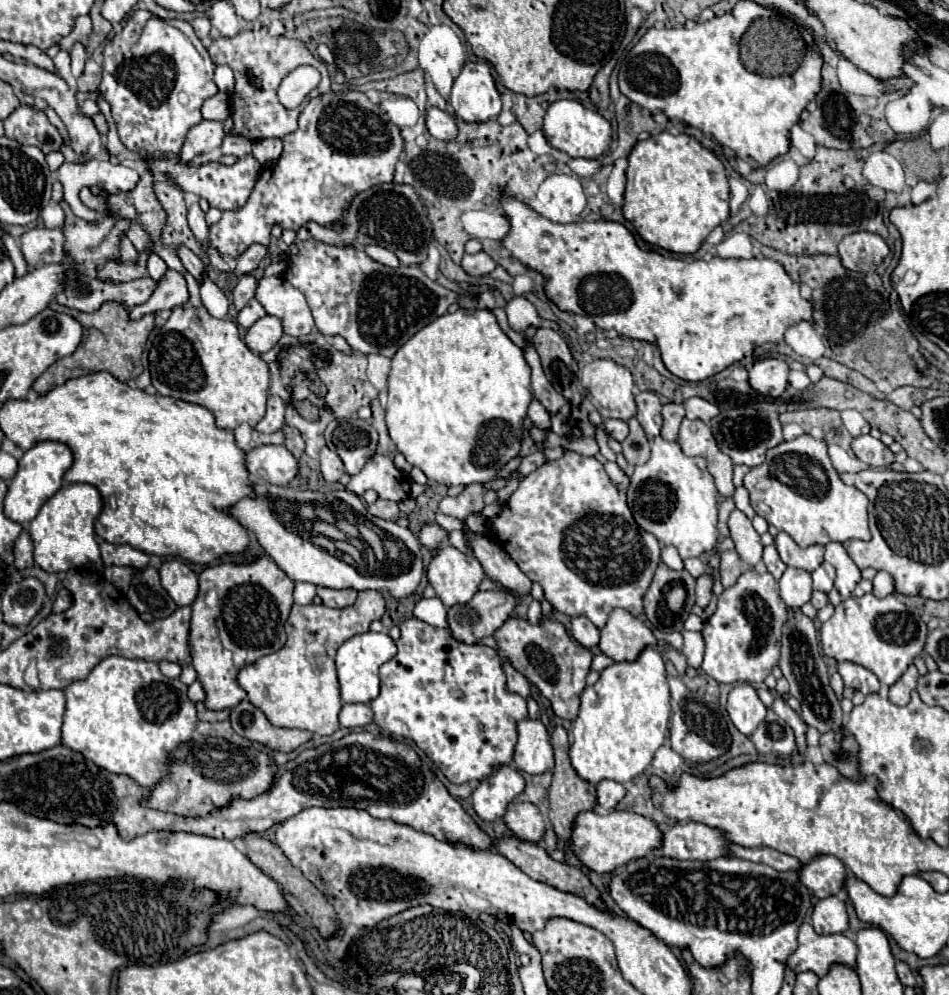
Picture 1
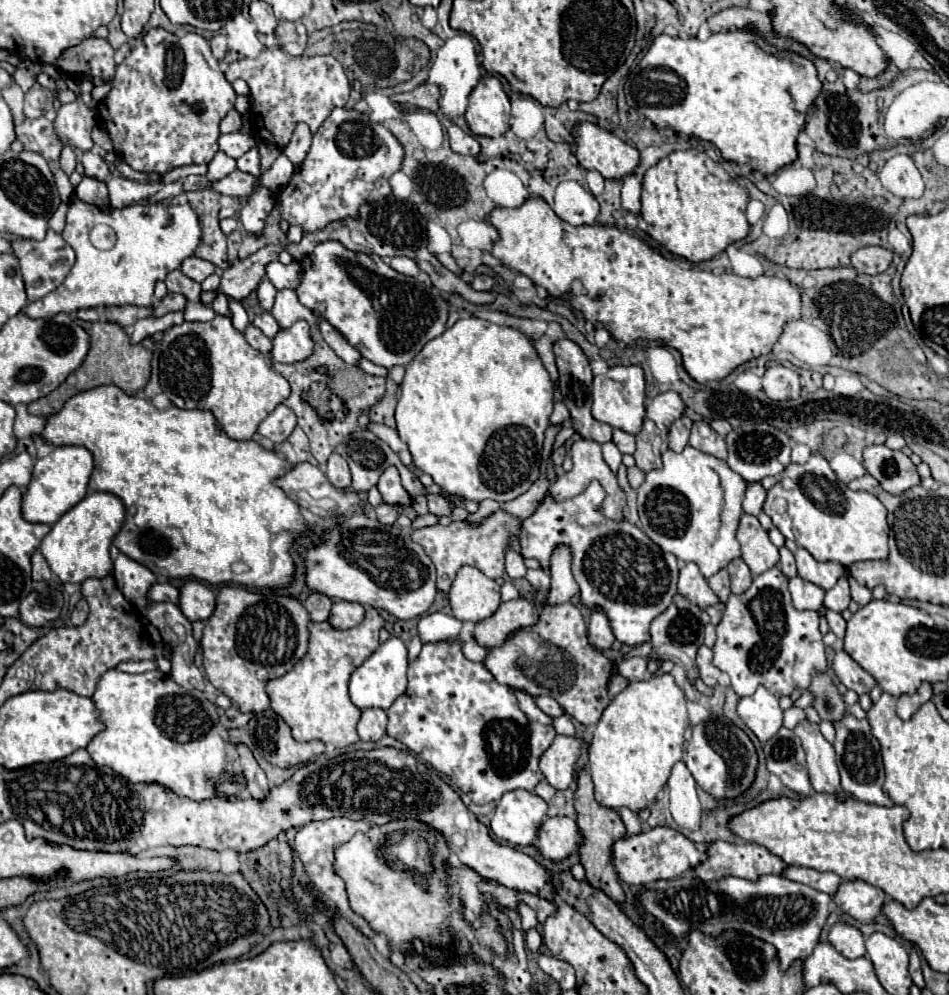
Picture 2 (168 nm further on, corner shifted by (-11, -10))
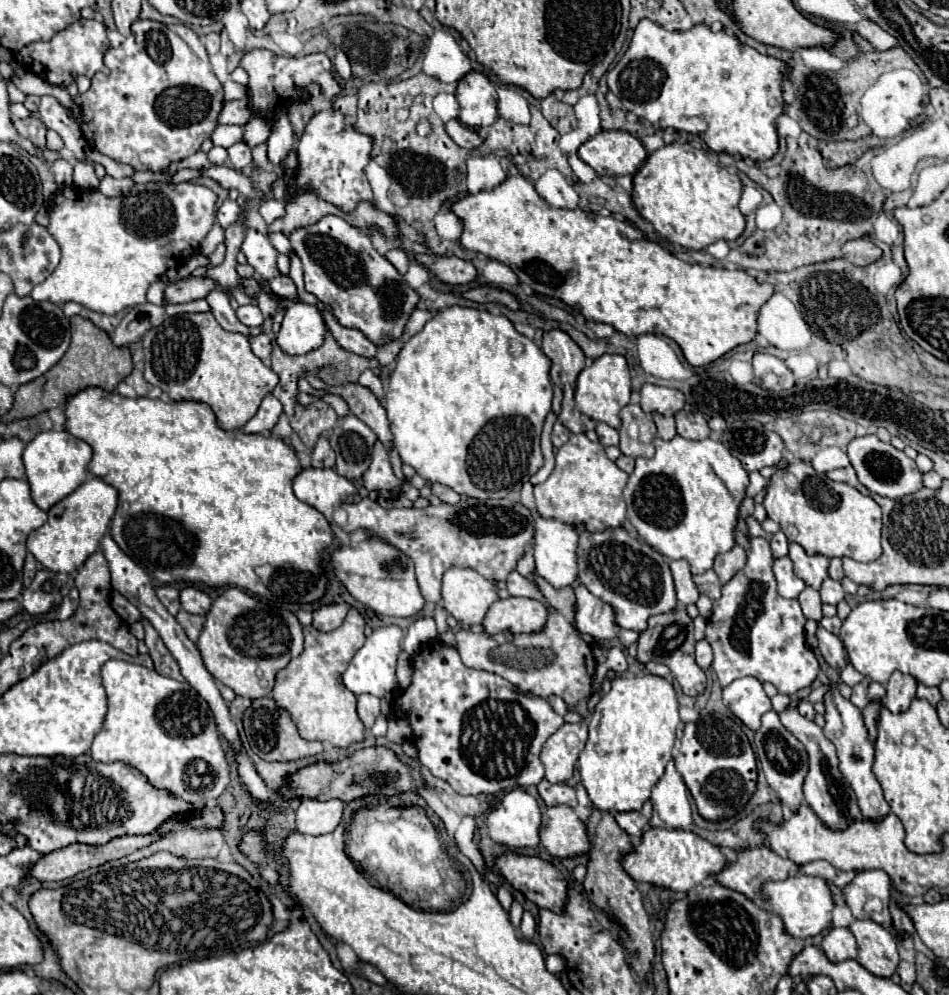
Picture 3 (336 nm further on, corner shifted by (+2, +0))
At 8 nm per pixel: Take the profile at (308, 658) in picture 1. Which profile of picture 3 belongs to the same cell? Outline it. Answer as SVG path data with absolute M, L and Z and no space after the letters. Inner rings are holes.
M350 608L342 626L332 632L304 626L304 652L276 674L276 684L270 692L270 698L292 716L302 738L326 740L338 748L346 748L364 738L364 726L356 714L356 696L342 684L342 672L364 646L364 640L364 618L356 608Z

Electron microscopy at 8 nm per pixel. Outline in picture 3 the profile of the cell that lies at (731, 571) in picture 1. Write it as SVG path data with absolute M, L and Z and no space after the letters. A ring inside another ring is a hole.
M734 546L726 554L718 554L718 558L714 560L714 572L718 574L720 582L726 584L738 570L742 570L744 564L746 564L746 552L744 552L744 548Z

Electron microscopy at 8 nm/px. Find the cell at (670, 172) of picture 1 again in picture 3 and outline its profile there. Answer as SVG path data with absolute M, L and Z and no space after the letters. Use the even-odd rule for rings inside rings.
M674 142L648 154L646 162L634 174L632 200L640 216L648 220L654 226L654 230L660 236L664 236L668 242L690 250L704 250L716 240L736 240L744 232L746 220L738 210L740 192L742 192L740 178L714 164L706 151L695 149L688 143Z

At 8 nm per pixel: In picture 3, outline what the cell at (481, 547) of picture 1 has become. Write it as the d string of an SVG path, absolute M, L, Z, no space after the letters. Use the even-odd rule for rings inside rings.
M310 380L310 384L312 384L312 388L326 388L332 394L342 396L348 402L350 412L374 430L378 440L386 446L386 452L392 450L392 446L394 446L392 440L394 438L390 434L390 422L386 418L386 410L378 402L378 398L374 396L374 392L370 388L360 386L358 382L356 384L346 384L346 386L324 386L324 382L320 382L320 380Z

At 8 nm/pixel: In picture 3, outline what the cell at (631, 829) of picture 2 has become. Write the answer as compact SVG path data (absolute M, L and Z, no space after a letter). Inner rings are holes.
M646 802L638 812L622 812L622 814L614 814L616 822L620 824L620 828L624 828L632 840L638 840L642 836L642 832L646 830L648 826L648 820L652 816L652 804Z

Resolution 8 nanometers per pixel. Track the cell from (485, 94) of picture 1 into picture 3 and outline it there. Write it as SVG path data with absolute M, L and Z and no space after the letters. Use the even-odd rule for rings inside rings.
M470 72L458 82L456 100L460 104L460 122L470 128L490 126L498 118L496 88L482 72Z

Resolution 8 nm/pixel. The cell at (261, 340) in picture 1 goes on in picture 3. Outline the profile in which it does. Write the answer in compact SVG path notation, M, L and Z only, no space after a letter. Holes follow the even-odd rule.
M292 304L282 320L282 328L276 334L276 344L282 352L296 356L316 350L326 334L326 324L320 310L312 304Z

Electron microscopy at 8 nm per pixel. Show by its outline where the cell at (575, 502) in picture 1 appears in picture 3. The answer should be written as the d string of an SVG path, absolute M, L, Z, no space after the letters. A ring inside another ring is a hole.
M622 526L602 532L578 532L578 580L612 606L616 624L626 630L642 632L650 616L676 608L674 582L666 560L640 538L632 538Z

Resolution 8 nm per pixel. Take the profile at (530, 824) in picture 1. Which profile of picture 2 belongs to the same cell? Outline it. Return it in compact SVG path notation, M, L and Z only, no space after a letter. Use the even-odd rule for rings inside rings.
M557 816L557 818L547 818L543 822L543 828L539 830L539 840L535 846L545 858L565 860L579 850L581 842L583 842L583 836L577 828L577 822L567 816Z

